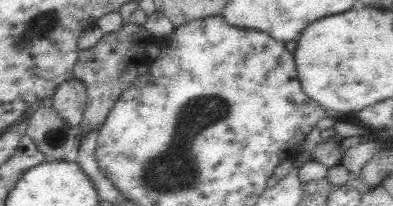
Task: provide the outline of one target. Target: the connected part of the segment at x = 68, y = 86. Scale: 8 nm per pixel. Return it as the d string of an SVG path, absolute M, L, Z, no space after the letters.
M74 78L61 83L51 98L52 106L66 121L66 125L76 129L81 121L87 101L86 88L83 83Z

